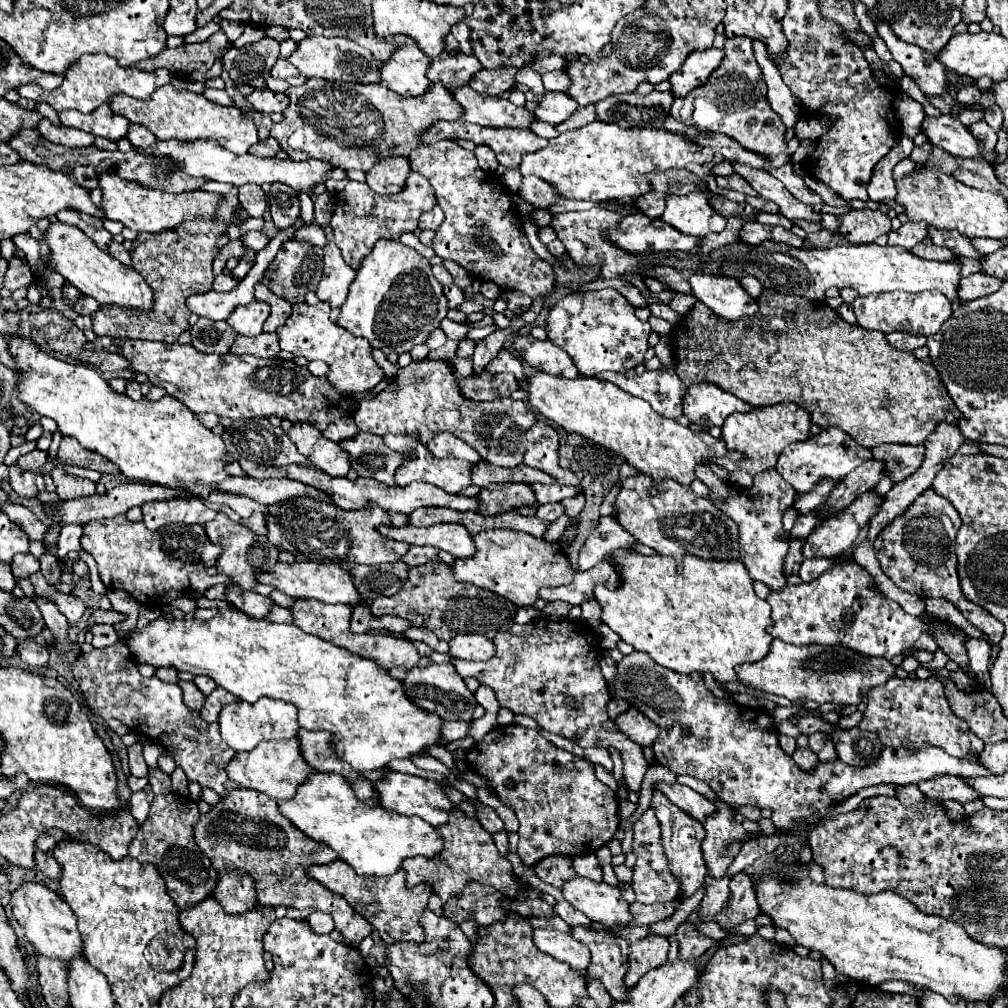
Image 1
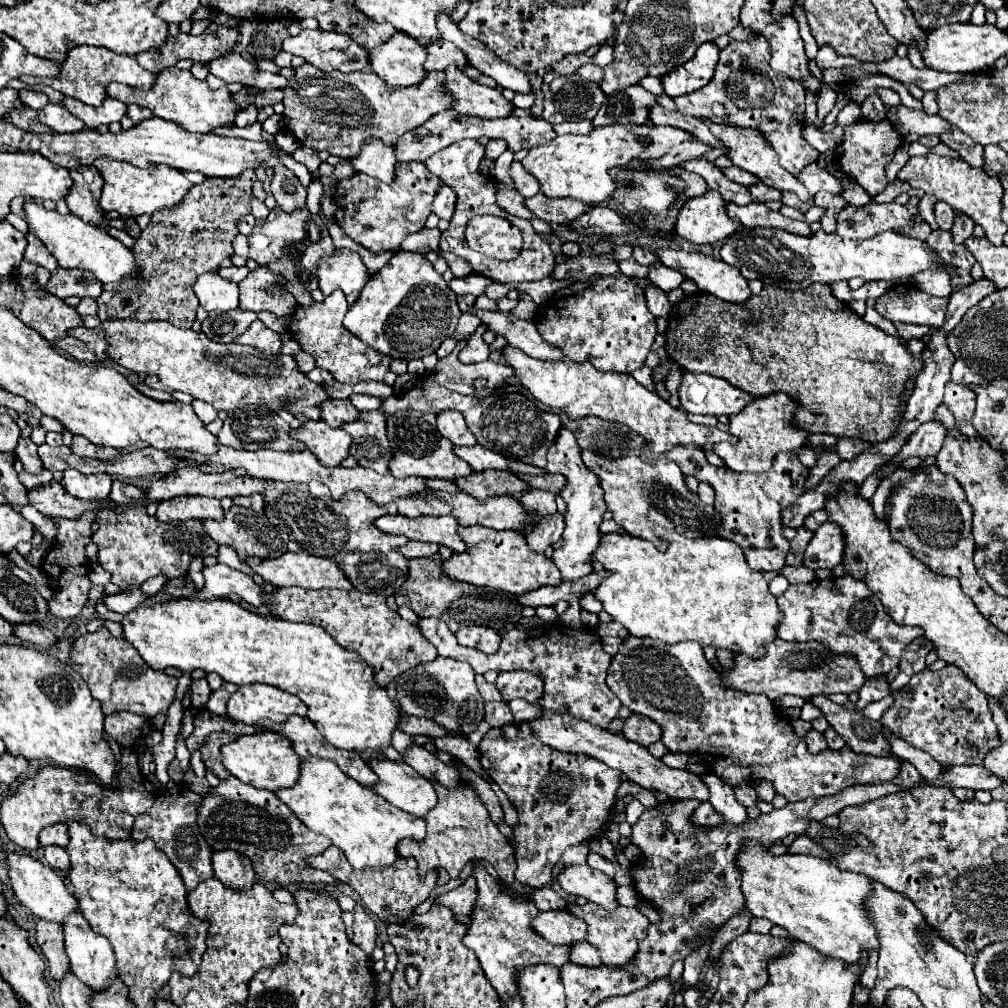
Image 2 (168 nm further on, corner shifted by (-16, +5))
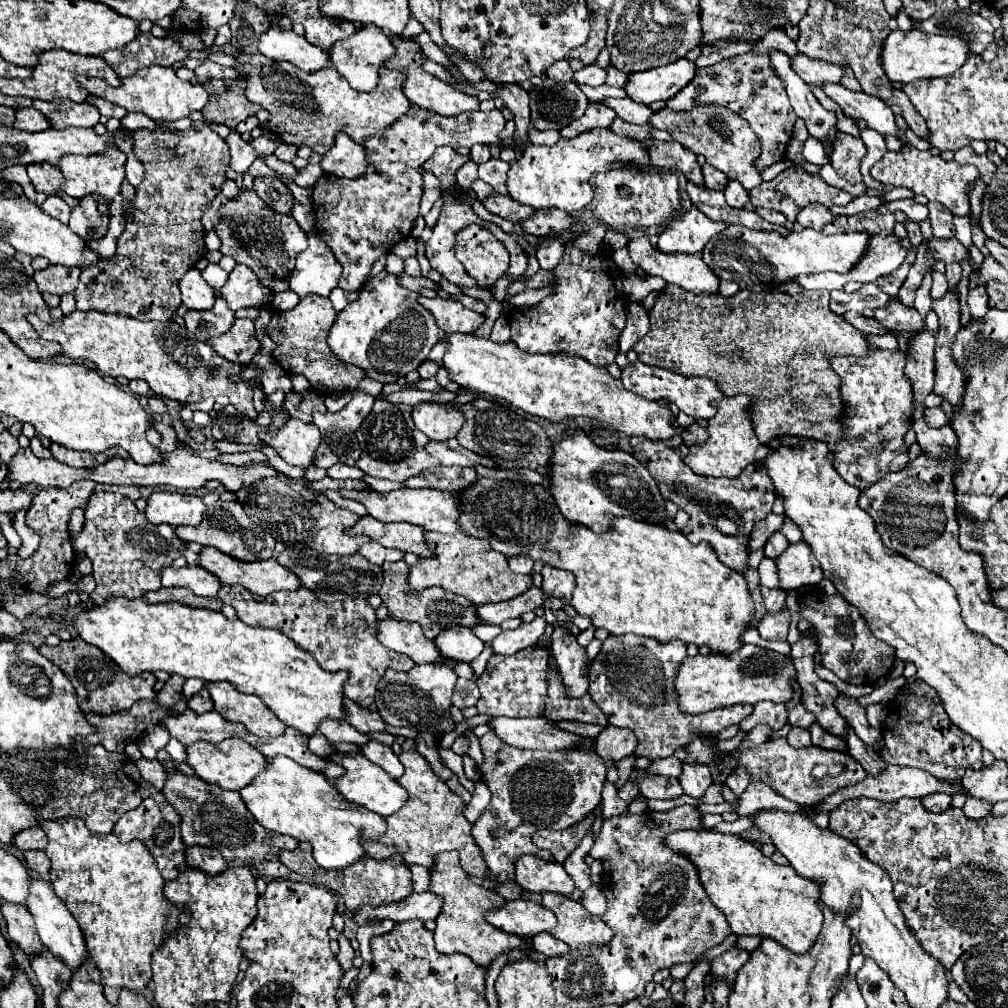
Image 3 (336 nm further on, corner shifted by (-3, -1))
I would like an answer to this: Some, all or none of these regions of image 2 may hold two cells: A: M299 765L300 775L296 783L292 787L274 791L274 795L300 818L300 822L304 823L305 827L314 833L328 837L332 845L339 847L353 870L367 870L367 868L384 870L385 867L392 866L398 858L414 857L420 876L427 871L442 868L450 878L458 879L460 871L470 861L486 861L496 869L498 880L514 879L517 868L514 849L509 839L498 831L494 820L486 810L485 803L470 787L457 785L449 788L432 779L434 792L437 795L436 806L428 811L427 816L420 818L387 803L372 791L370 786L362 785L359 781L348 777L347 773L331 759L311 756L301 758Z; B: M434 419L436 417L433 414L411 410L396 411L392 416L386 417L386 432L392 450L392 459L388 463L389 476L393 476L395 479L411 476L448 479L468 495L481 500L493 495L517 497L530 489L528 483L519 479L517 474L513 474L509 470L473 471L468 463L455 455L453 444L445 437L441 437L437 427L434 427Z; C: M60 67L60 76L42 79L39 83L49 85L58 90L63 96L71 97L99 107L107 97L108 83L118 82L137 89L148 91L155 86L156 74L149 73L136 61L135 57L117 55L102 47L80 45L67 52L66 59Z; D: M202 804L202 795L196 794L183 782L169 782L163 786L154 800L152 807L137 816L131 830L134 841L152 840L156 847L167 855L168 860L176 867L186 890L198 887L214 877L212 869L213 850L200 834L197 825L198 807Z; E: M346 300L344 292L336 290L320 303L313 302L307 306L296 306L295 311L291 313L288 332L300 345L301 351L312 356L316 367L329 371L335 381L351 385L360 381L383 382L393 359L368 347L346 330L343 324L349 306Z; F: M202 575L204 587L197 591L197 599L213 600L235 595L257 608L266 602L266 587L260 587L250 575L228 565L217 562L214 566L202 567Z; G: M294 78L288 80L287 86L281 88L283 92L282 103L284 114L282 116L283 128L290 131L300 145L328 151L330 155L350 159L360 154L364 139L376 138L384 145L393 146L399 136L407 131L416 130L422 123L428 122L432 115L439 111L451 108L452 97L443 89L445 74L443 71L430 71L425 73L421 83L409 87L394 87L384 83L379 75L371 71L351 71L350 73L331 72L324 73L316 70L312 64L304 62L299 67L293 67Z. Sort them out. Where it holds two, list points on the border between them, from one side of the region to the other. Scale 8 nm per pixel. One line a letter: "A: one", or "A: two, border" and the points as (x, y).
A: two, border (423, 818), (425, 835), (418, 841), (410, 837), (404, 838), (397, 846), (399, 857)
B: two, border (473, 471), (467, 477), (452, 477), (448, 479)
C: one
D: one
E: one
F: one
G: one

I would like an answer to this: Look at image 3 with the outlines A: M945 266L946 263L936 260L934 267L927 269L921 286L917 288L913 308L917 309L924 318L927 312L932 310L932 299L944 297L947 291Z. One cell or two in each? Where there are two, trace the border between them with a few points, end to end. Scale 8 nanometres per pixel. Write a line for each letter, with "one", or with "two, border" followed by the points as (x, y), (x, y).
A: two, border (932, 268), (932, 284), (930, 286), (930, 296), (932, 298)

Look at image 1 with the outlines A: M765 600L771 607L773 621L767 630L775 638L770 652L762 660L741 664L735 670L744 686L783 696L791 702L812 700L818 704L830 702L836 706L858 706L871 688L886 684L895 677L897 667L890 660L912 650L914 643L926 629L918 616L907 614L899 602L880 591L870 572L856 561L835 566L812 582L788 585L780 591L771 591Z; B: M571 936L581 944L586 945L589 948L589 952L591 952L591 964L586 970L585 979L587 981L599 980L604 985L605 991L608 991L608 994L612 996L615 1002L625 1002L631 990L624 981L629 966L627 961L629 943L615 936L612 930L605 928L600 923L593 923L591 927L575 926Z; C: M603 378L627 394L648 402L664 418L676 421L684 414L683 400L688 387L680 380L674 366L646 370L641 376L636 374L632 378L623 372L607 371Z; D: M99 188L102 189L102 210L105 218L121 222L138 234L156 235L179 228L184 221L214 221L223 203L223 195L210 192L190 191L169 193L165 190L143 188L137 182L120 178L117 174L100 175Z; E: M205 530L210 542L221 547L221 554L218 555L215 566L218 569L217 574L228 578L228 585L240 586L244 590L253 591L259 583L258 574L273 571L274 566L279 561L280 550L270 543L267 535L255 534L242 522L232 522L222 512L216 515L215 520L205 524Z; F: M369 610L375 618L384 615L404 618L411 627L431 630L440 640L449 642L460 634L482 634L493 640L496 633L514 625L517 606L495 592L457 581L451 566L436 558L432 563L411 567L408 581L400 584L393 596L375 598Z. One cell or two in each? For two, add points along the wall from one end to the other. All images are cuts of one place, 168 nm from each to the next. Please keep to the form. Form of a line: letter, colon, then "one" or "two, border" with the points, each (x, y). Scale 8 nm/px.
A: two, border (775, 639), (795, 645), (839, 643), (859, 654), (880, 656), (889, 660)
B: one
C: one
D: one
E: one
F: one

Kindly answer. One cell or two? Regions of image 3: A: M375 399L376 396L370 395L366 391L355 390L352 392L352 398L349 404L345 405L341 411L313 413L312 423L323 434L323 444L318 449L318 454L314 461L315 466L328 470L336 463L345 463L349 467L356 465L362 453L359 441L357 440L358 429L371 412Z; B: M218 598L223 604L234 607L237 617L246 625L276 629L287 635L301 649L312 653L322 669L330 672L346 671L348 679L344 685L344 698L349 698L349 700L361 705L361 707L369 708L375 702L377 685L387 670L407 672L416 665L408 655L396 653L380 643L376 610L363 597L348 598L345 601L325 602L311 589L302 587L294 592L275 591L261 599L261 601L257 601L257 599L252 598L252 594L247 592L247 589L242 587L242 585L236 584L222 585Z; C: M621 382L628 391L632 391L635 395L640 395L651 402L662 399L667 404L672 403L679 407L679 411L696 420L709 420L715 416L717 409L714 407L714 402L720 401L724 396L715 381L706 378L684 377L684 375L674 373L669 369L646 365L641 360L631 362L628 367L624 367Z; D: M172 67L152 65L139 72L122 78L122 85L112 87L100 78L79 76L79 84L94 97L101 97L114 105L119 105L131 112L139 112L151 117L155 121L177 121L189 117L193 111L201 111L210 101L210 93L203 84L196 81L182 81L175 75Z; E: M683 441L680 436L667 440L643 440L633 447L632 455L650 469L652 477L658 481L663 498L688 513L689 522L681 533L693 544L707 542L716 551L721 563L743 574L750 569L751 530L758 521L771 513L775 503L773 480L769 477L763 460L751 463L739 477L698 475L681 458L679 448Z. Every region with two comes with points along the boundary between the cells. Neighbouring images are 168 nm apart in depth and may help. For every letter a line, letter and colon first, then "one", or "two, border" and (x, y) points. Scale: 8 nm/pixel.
A: one
B: one
C: one
D: one
E: one

